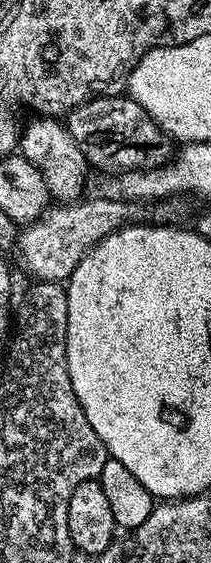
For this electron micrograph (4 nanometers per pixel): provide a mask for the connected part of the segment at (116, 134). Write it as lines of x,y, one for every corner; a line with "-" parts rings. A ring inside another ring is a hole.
124,93
102,95
78,105
73,111
68,112
66,126
70,137
74,137
74,141
78,141
78,149
82,149
88,164
95,170
97,167
98,170
104,171
103,173
123,173
158,167
161,163
167,163
174,154
174,143
170,136
154,122
150,113
146,113
146,109
142,109
142,105
138,105
138,101
128,98

